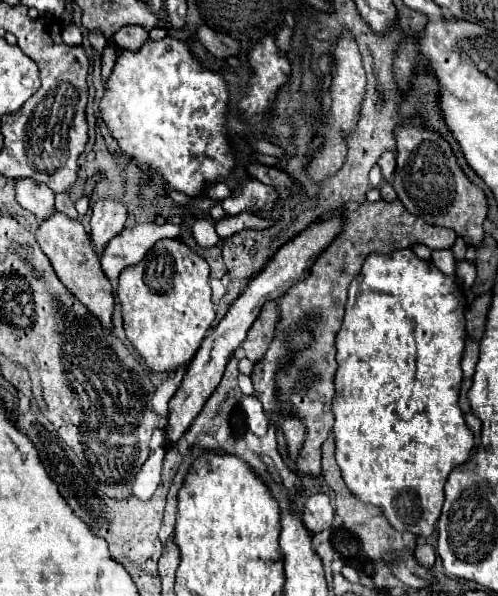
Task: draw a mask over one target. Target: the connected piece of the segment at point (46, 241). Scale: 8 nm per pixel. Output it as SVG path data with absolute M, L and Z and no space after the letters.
M54 213L52 217L48 217L46 221L40 223L40 229L36 231L36 239L38 239L40 249L50 259L60 281L68 287L68 291L74 297L78 297L100 319L104 331L110 333L110 319L112 319L112 309L114 309L112 307L112 299L114 299L112 285L100 269L98 253L96 253L96 249L92 249L92 239L90 239L88 231L84 229L82 221L70 219L64 213Z

